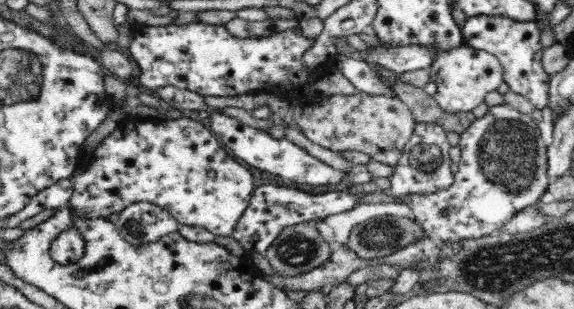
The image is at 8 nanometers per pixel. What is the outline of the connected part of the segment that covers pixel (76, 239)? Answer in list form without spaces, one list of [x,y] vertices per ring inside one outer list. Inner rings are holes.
[[[68,227],[54,238],[50,254],[57,263],[66,266],[78,262],[84,256],[84,246],[86,241],[78,228]]]

